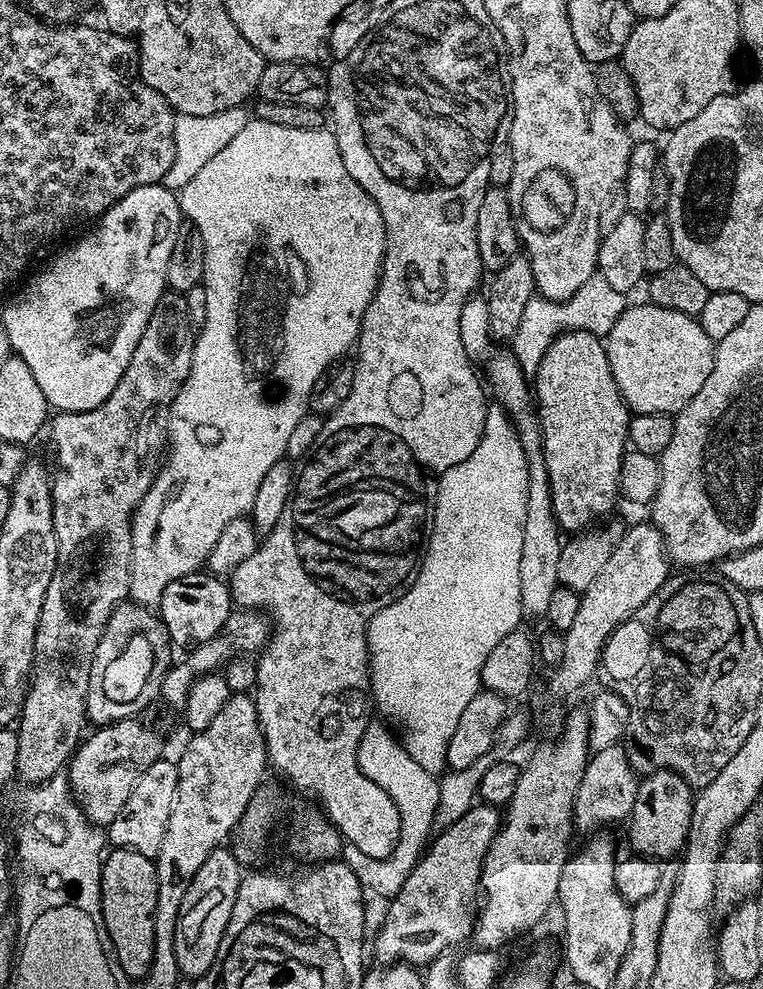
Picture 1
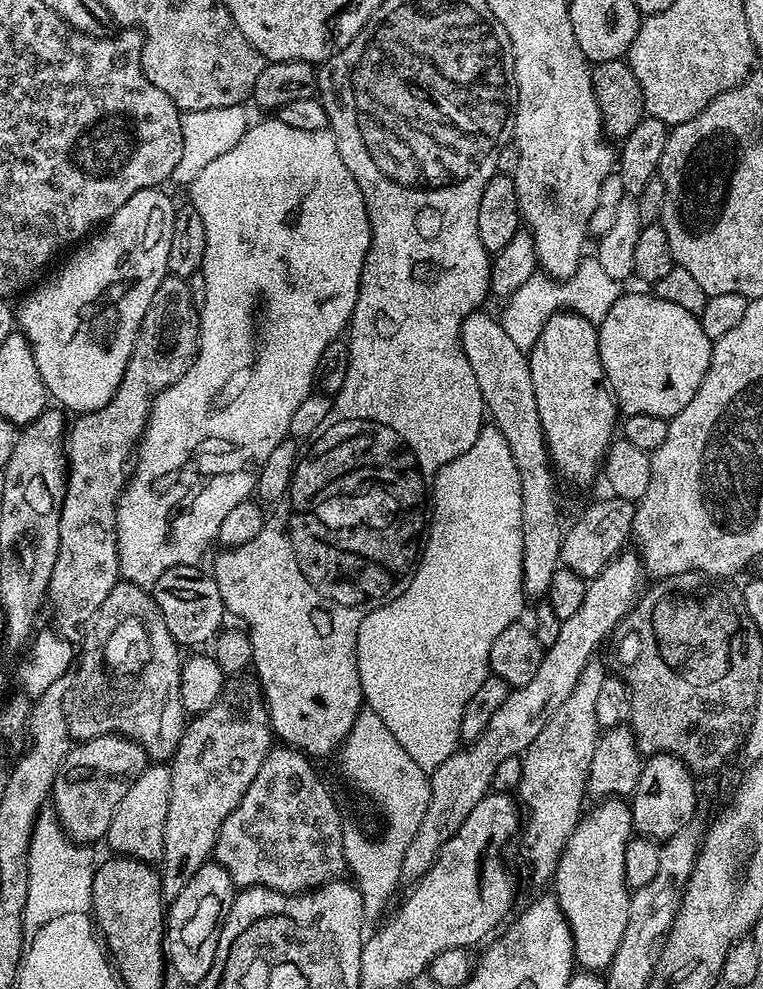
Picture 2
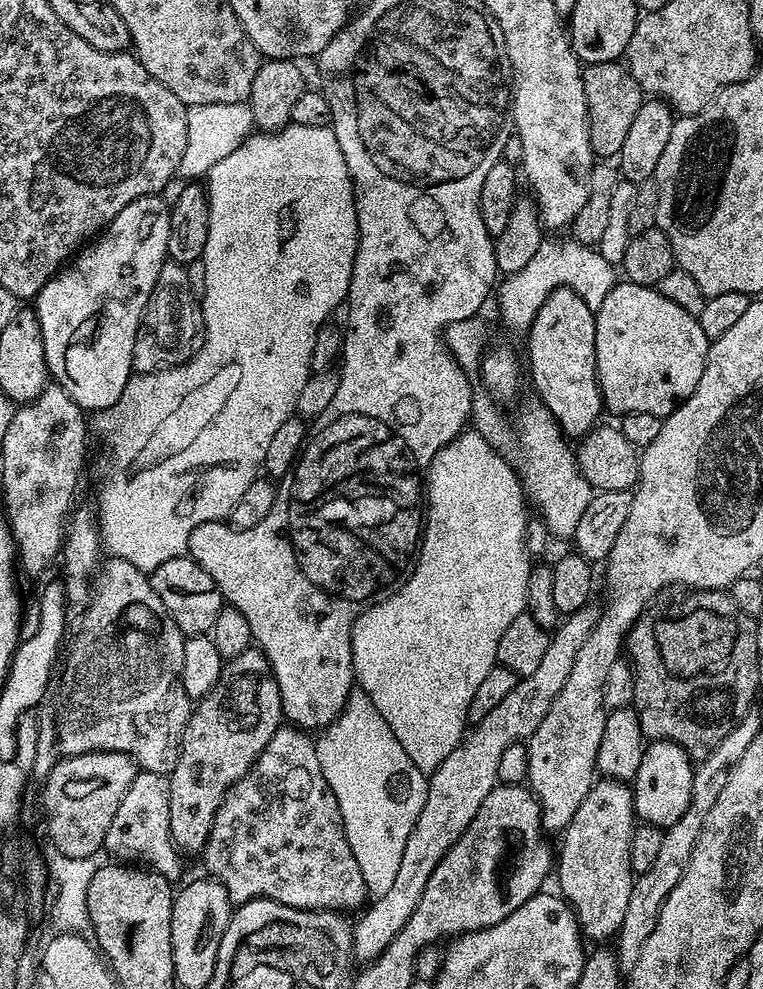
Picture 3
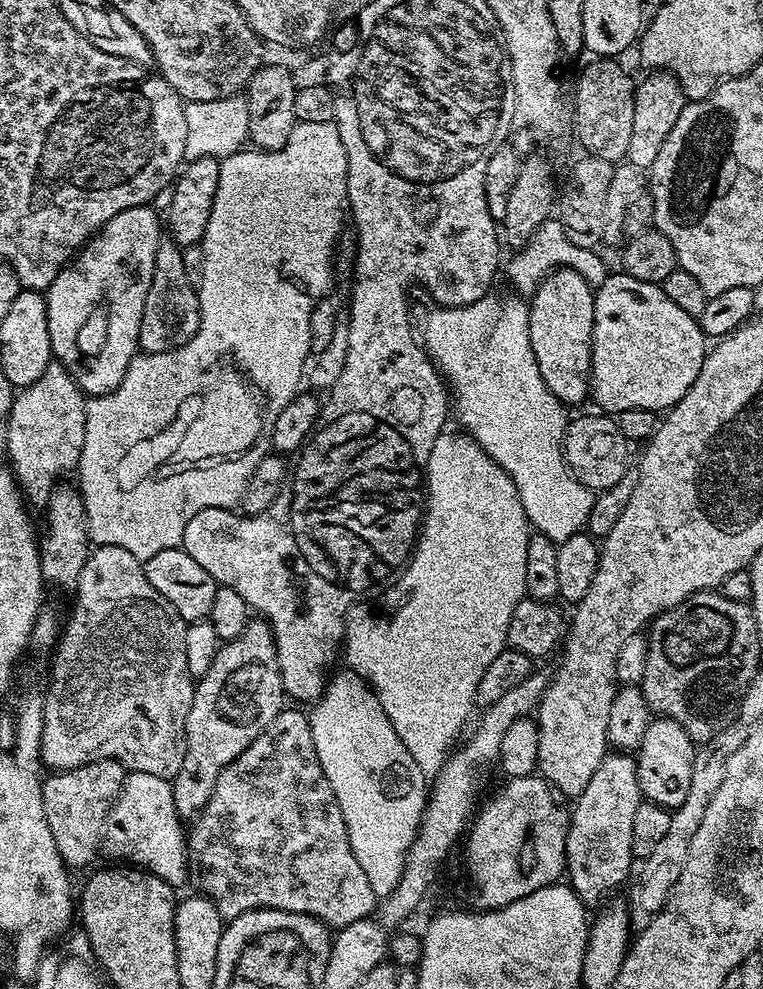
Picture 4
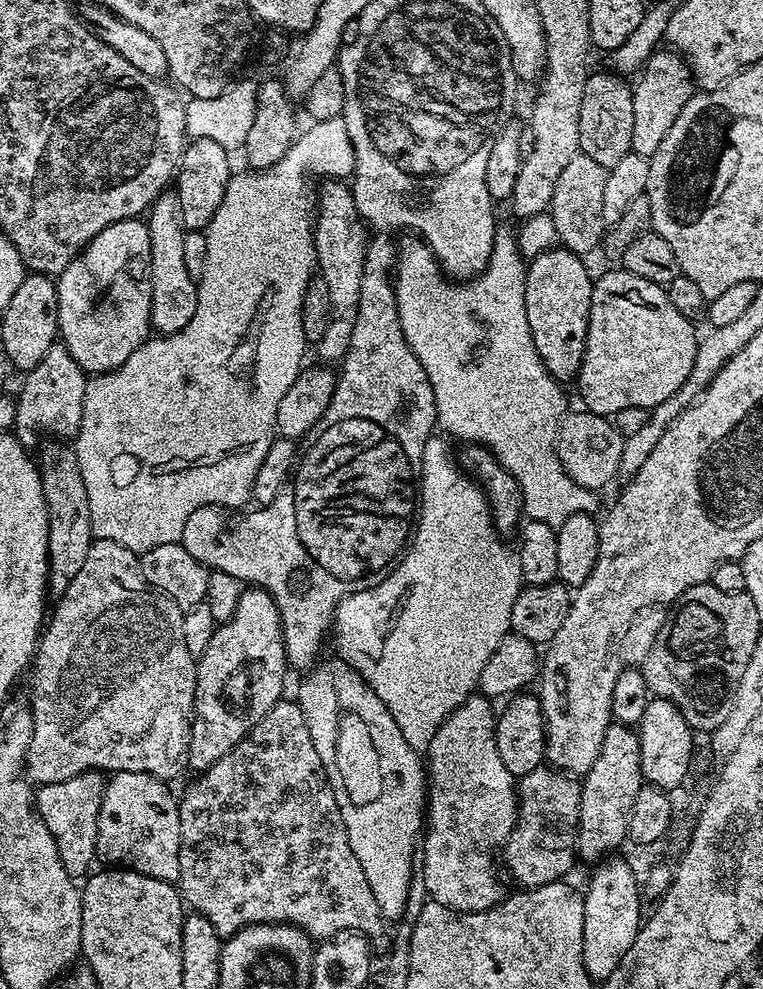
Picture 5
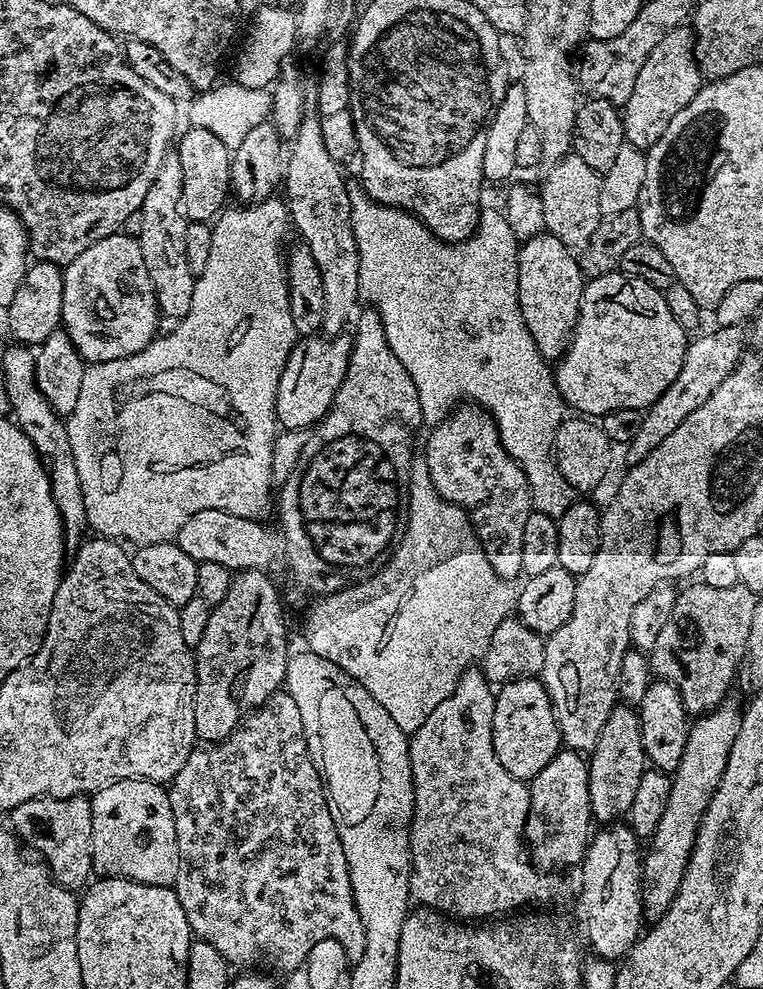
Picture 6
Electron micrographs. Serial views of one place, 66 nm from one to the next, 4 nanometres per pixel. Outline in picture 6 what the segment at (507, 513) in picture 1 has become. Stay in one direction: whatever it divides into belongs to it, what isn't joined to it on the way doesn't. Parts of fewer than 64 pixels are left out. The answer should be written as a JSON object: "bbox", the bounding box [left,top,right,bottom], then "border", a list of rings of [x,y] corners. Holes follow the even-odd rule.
{"bbox":[304,454,518,734],"border":[[[420,454],[412,458],[406,523],[399,540],[391,549],[392,557],[390,552],[383,561],[381,572],[311,601],[312,609],[304,620],[304,636],[308,639],[307,651],[316,652],[349,672],[388,711],[390,718],[398,722],[403,732],[411,734],[430,716],[438,702],[450,698],[461,674],[483,657],[491,634],[513,615],[518,592],[508,585],[511,583],[496,571],[484,553],[468,513],[436,489],[428,461]]]}

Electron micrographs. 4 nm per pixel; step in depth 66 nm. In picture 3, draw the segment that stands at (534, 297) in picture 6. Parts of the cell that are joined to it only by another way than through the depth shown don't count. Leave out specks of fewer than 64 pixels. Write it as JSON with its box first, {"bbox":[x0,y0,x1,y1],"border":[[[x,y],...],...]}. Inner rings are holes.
{"bbox":[526,288,605,438],"border":[[[556,288],[546,298],[546,302],[542,306],[542,310],[538,310],[538,314],[534,318],[531,328],[527,329],[526,336],[528,336],[528,360],[526,356],[526,368],[532,371],[532,384],[536,387],[536,392],[539,401],[547,407],[552,416],[560,424],[560,429],[564,431],[565,437],[583,438],[597,427],[600,412],[605,411],[604,399],[600,397],[600,383],[598,382],[598,374],[596,373],[596,313],[591,306],[582,299],[577,292],[572,288]]]}

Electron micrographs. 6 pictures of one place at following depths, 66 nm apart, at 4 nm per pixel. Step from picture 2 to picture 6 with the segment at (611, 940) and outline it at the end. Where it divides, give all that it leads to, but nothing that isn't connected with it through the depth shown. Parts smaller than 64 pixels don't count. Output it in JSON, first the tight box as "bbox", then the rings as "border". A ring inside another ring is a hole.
{"bbox":[588,702,645,822],"border":[[[623,702],[617,703],[610,710],[610,718],[606,718],[606,726],[602,726],[602,734],[598,734],[598,742],[592,747],[588,760],[590,806],[597,821],[616,822],[628,813],[645,767],[639,711]]]}

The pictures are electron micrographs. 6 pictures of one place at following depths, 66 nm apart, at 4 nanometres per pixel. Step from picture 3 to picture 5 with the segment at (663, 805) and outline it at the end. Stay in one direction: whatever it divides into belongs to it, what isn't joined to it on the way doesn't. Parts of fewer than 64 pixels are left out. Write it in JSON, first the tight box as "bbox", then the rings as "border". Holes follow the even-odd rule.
{"bbox":[638,698,694,790],"border":[[[667,698],[649,699],[646,714],[638,725],[640,761],[645,781],[665,790],[673,790],[688,776],[692,768],[692,736],[694,729],[686,722],[682,710]]]}

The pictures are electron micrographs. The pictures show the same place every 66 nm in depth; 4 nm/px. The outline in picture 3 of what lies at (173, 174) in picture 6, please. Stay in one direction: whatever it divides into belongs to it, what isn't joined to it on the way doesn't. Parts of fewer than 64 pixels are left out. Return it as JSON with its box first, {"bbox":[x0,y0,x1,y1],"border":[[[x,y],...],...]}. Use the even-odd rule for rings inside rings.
{"bbox":[133,260,203,373],"border":[[[165,260],[162,270],[158,270],[158,282],[154,282],[154,290],[146,302],[140,329],[134,338],[133,369],[137,373],[160,372],[164,368],[186,364],[202,343],[203,326],[202,300],[190,290],[187,267]]]}

